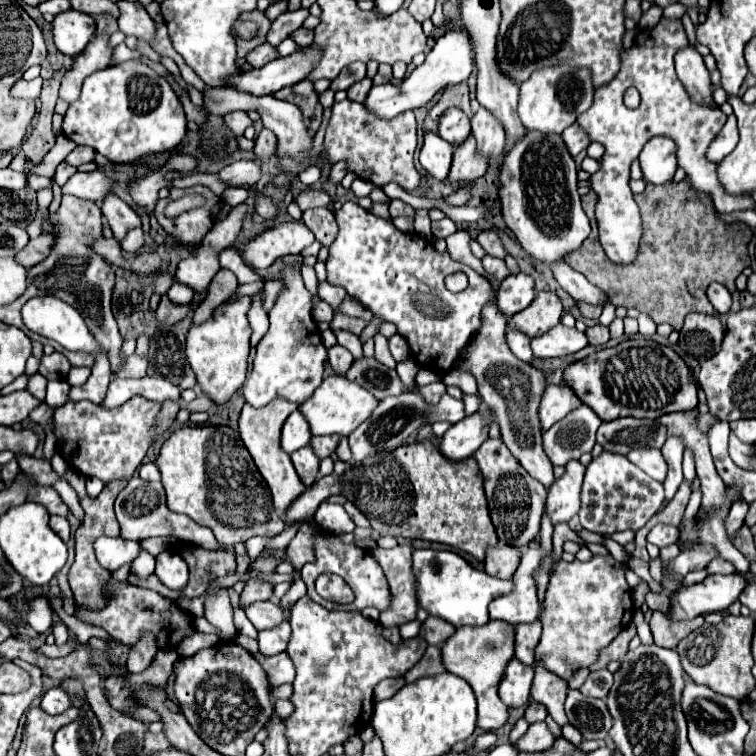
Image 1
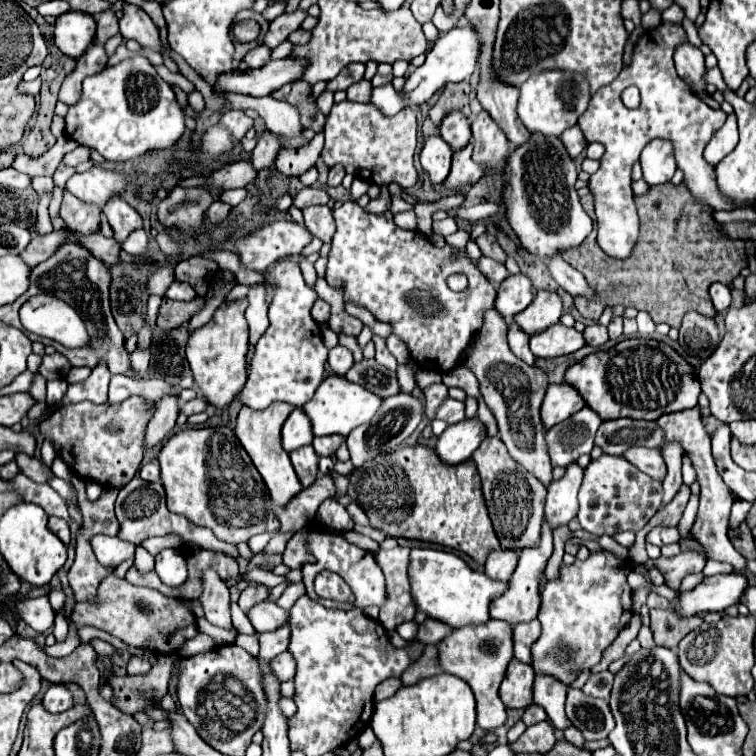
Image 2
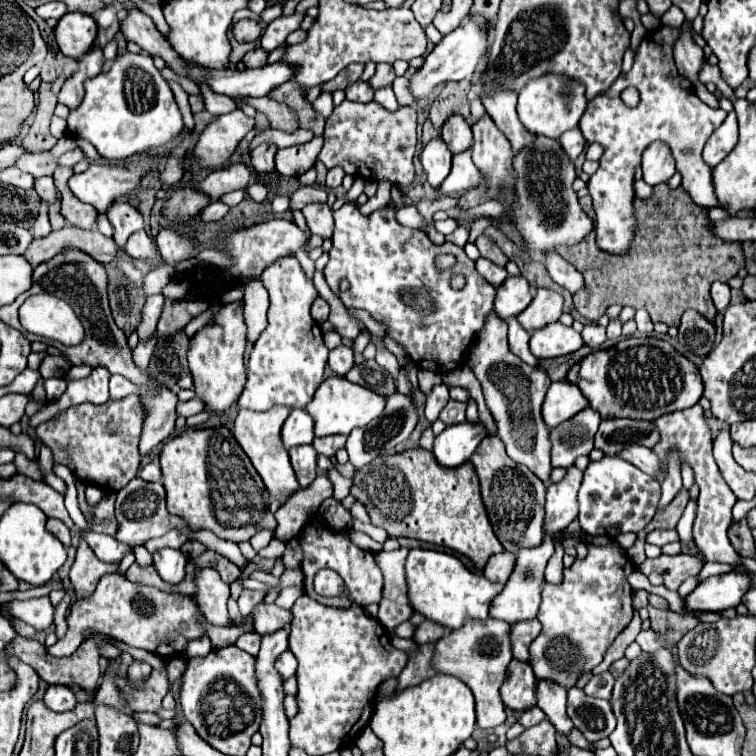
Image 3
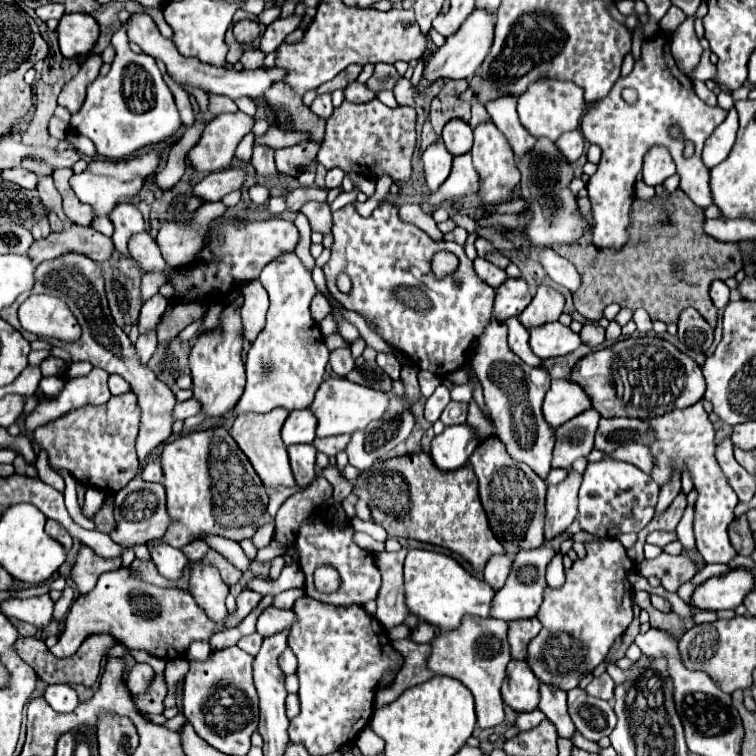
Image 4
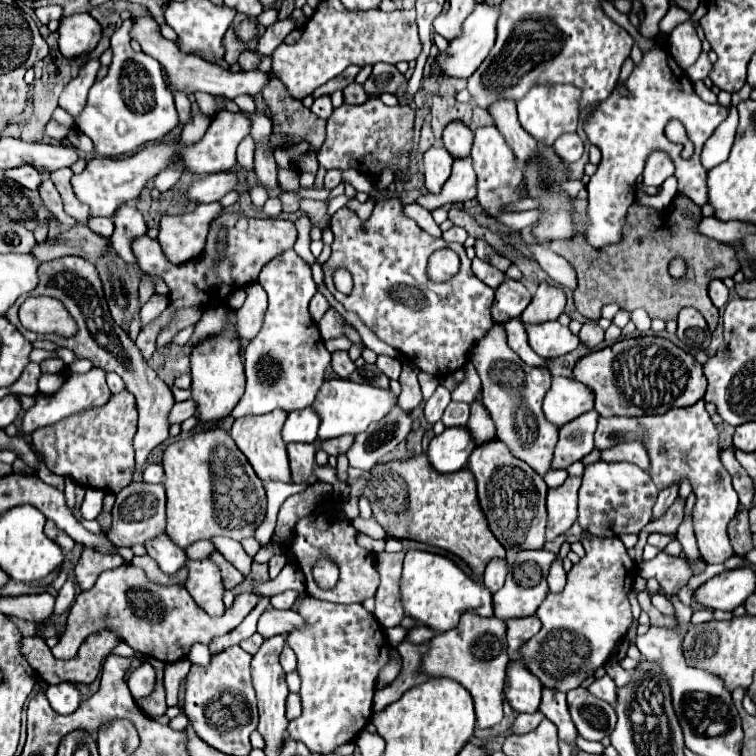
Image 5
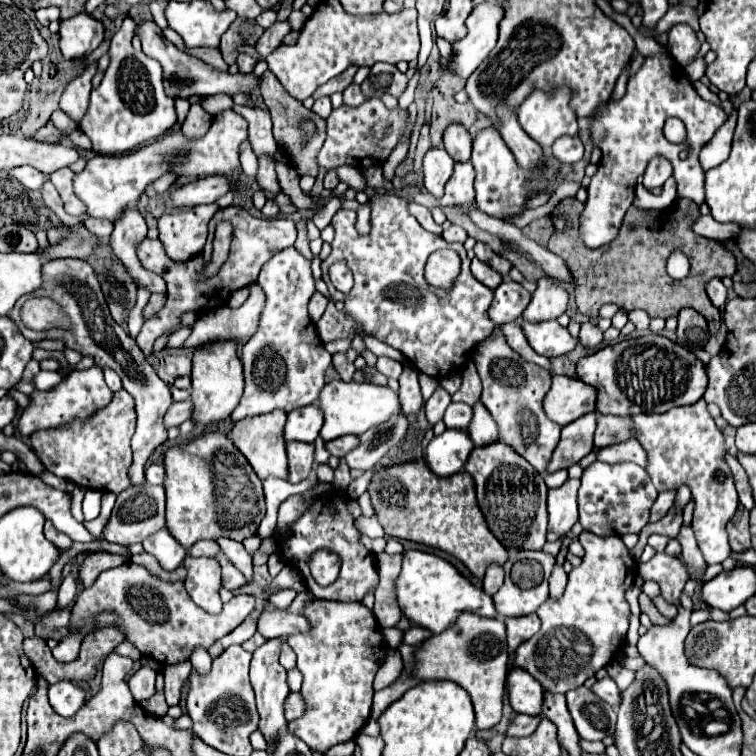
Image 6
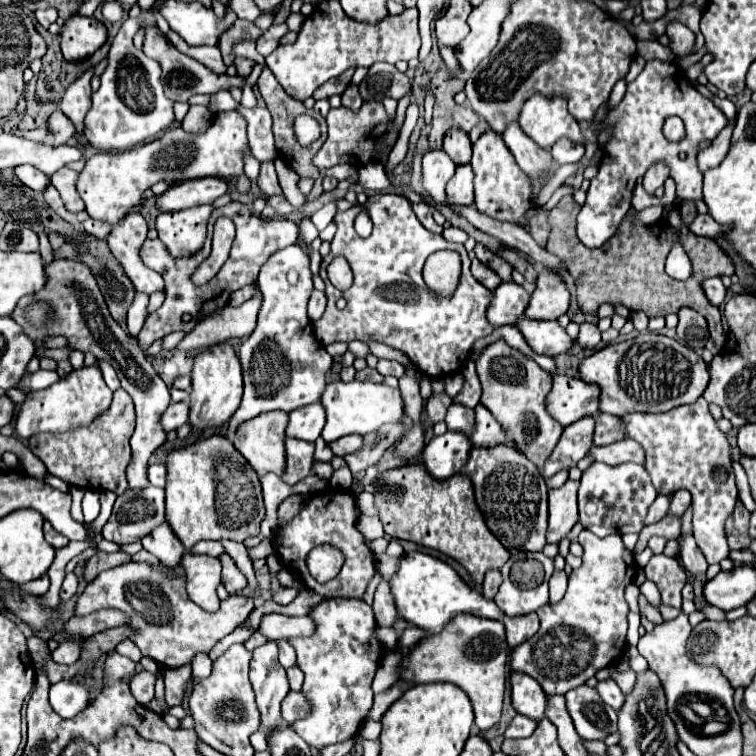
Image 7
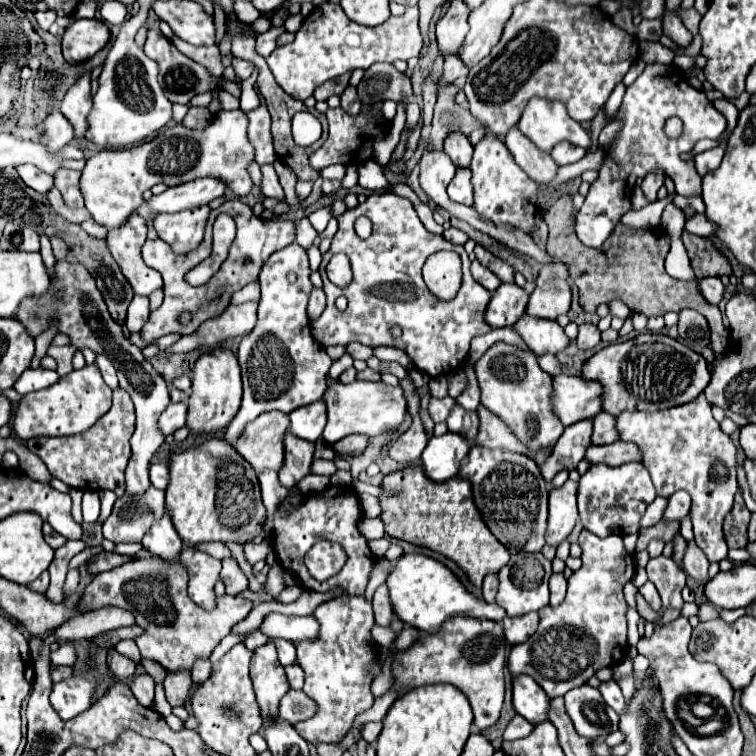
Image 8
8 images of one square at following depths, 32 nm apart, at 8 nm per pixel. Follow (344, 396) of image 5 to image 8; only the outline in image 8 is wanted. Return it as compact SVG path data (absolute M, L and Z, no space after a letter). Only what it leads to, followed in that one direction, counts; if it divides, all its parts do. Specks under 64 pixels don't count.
M354 380L352 384L332 382L324 394L328 406L328 424L322 438L328 444L336 444L350 434L380 436L388 430L400 430L408 416L408 400L402 386L388 386L384 382L364 382Z

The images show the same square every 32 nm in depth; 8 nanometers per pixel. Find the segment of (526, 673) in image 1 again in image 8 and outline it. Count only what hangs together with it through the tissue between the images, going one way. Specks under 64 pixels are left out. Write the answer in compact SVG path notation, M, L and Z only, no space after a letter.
M530 676L514 678L512 686L514 686L514 708L520 716L530 720L530 724L534 726L548 720L550 698Z

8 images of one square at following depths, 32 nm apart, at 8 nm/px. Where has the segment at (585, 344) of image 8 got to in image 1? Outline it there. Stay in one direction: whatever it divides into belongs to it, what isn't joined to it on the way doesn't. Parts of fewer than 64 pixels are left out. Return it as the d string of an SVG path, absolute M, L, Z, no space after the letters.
M596 324L596 326L586 328L586 338L588 338L588 344L602 346L602 344L606 344L610 340L610 334L608 334L608 328L606 326Z

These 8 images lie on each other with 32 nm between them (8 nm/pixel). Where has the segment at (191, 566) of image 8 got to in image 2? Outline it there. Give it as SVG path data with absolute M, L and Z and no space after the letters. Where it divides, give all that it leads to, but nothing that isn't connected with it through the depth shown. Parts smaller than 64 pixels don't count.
M204 570L202 574L202 594L200 594L200 604L204 608L204 616L210 624L220 626L230 630L232 620L230 620L230 592L226 582L222 582L220 576L212 570Z

